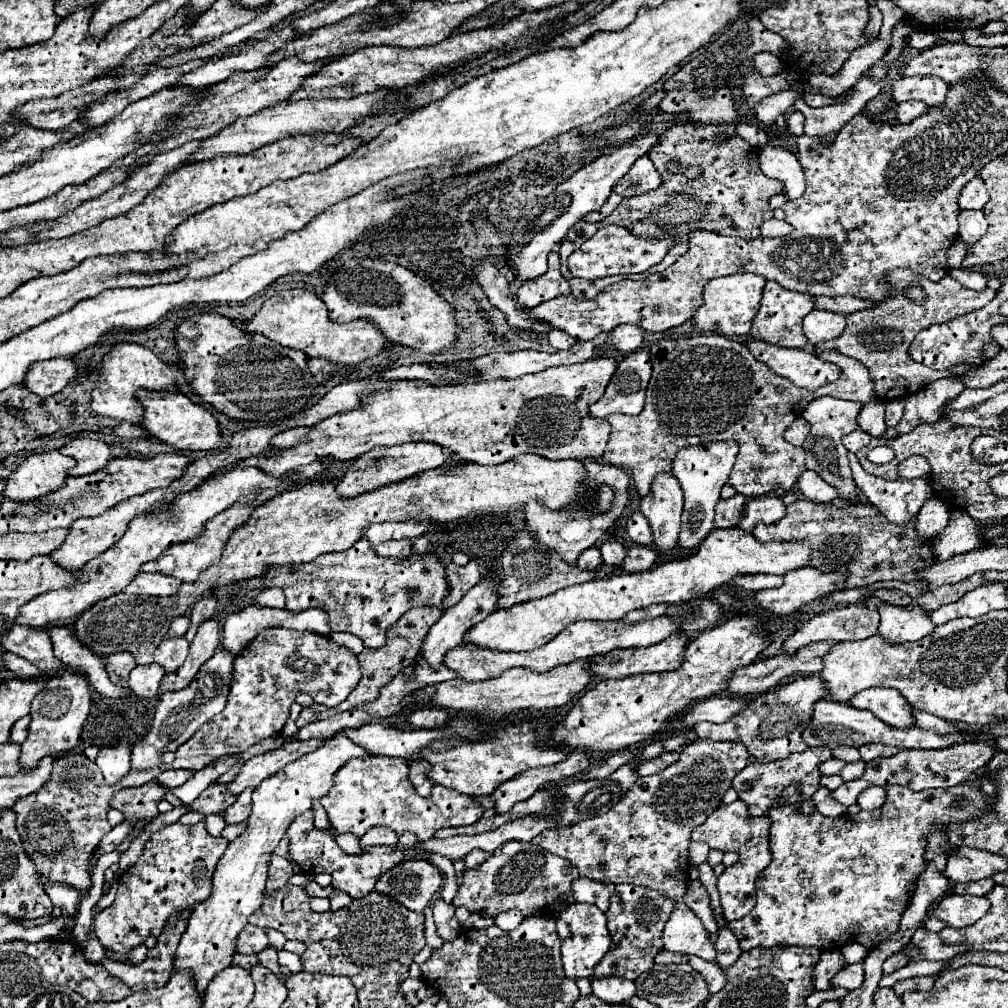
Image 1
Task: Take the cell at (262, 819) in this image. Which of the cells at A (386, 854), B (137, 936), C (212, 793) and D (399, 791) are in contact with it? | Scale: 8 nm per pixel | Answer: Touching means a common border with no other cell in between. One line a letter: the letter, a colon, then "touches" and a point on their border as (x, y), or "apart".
A: touches (296, 817)
B: touches (212, 877)
C: apart
D: touches (338, 769)

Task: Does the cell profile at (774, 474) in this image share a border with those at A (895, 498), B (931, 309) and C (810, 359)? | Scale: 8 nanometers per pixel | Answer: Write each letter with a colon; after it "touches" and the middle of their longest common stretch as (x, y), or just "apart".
A: apart
B: touches (858, 361)
C: touches (787, 377)

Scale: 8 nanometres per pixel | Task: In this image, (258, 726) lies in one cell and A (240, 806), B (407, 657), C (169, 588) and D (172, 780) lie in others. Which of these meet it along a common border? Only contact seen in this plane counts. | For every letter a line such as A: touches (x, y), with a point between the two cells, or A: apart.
A: apart
B: touches (349, 693)
C: apart
D: touches (173, 768)

